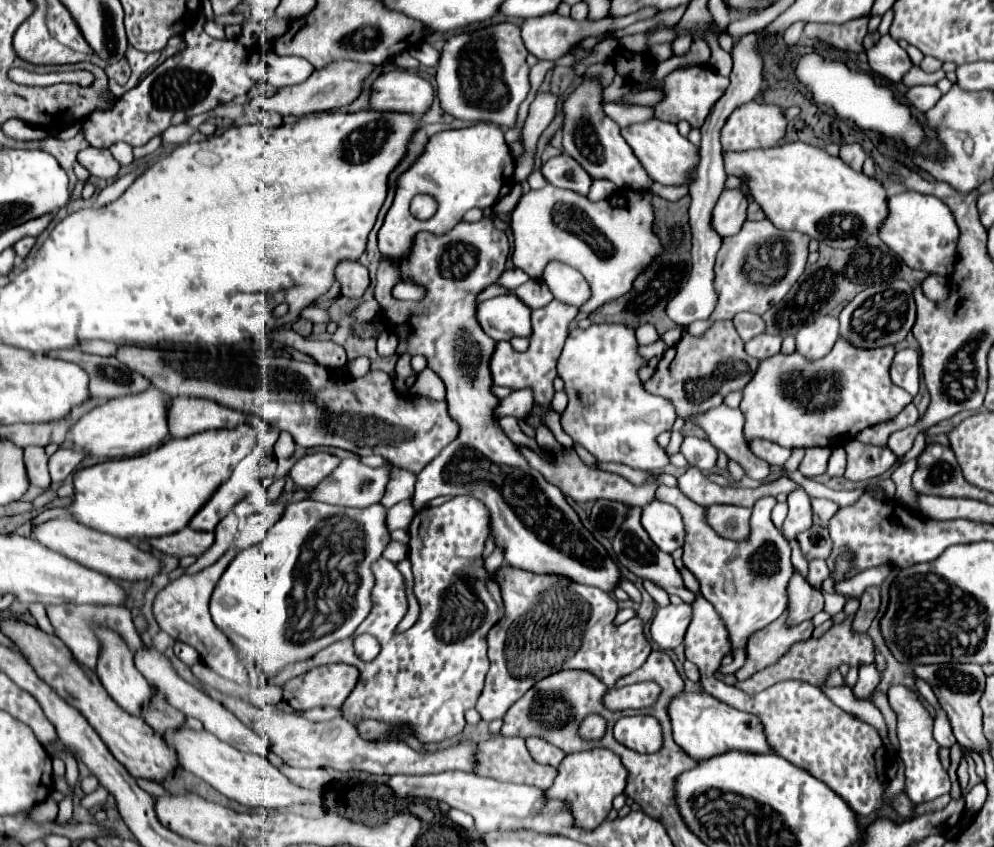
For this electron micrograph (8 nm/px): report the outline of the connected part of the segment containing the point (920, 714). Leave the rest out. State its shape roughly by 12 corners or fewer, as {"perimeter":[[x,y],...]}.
{"perimeter":[[892,685],[900,757],[912,803],[950,791],[918,693]]}

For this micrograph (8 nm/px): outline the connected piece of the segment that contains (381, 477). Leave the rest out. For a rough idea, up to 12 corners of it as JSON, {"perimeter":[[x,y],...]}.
{"perimeter":[[344,459],[312,491],[340,507],[382,499],[390,465],[368,467]]}

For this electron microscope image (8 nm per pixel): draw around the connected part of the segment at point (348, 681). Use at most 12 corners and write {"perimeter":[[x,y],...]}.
{"perimeter":[[354,665],[310,669],[282,687],[296,711],[340,707],[360,677]]}

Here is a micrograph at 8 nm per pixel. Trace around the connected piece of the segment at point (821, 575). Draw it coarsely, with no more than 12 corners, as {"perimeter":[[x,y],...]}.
{"perimeter":[[824,559],[810,561],[808,583],[820,587],[828,577]]}

